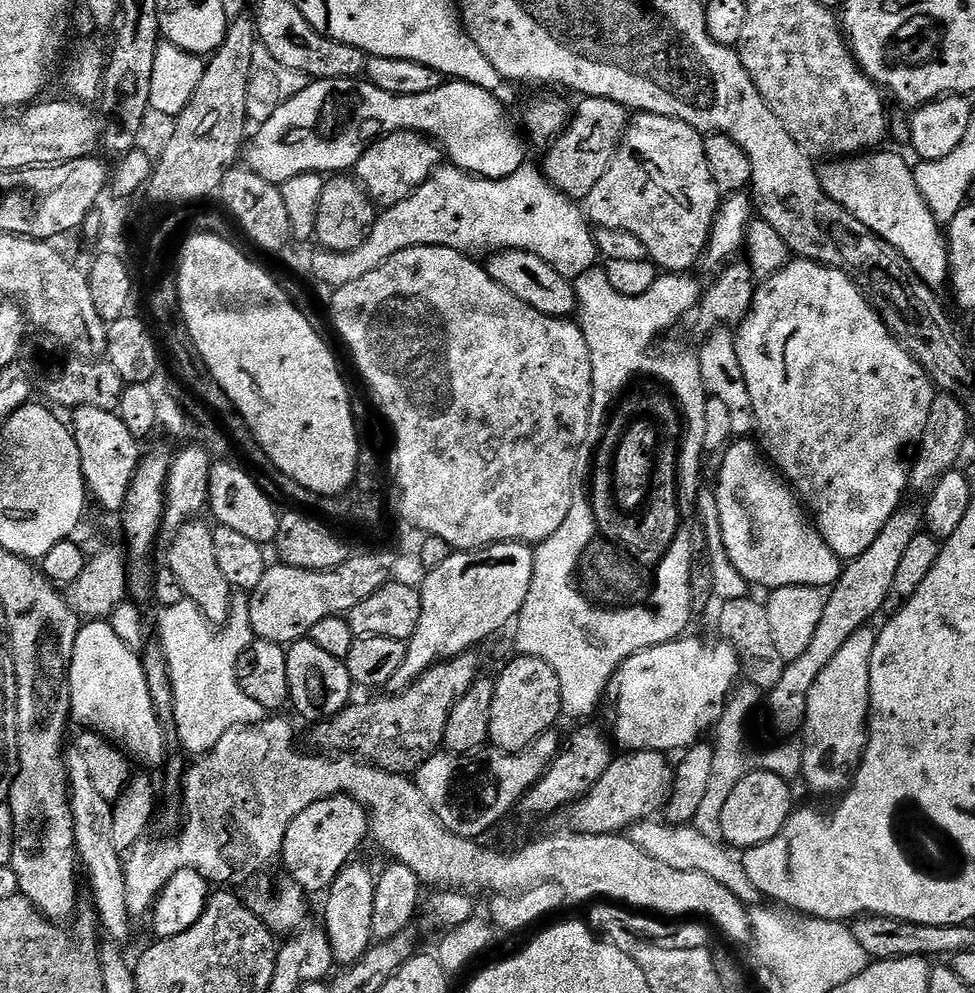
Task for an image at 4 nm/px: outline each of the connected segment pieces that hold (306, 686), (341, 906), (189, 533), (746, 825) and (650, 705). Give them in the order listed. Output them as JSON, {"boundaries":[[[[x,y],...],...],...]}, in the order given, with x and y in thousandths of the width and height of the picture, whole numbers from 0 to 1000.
{"boundaries":[[[[319,642],[303,645],[294,650],[293,656],[293,679],[297,682],[295,703],[298,712],[304,712],[310,724],[319,727],[337,725],[357,712],[362,704],[363,690],[354,666],[343,663],[343,659],[334,659],[334,655],[330,655]]],[[[359,868],[347,880],[347,884],[334,899],[331,934],[334,936],[343,957],[346,972],[360,973],[368,970],[384,950],[384,900],[387,883],[373,870]]],[[[208,523],[193,525],[184,536],[179,537],[176,553],[172,556],[170,571],[187,586],[190,601],[211,618],[216,628],[229,630],[234,627],[234,620],[238,617],[238,602],[240,594],[228,579],[224,571],[224,561],[219,555],[219,535],[208,528]]],[[[777,776],[761,783],[757,792],[750,797],[749,804],[742,813],[742,849],[752,855],[766,856],[790,848],[790,844],[797,842],[812,823],[812,794],[813,791],[809,787],[794,778]]],[[[694,642],[676,649],[670,653],[661,653],[657,657],[652,657],[642,668],[632,677],[630,682],[630,697],[632,693],[632,726],[628,729],[627,740],[630,742],[630,749],[633,754],[645,757],[679,757],[682,759],[696,758],[698,755],[705,755],[719,744],[721,737],[729,738],[733,734],[734,729],[742,720],[743,714],[747,710],[747,704],[751,701],[753,694],[756,692],[755,684],[761,681],[761,670],[757,658],[744,647],[735,647],[736,649],[721,649],[718,645],[706,645],[707,642]]]]}

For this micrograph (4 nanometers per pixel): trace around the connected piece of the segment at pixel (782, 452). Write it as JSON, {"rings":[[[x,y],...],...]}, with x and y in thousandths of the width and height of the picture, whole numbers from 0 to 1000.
{"rings":[[[824,260],[809,261],[801,274],[787,279],[787,281],[776,289],[775,298],[771,301],[771,310],[767,314],[767,319],[765,319],[765,321],[763,321],[763,323],[761,323],[761,325],[754,331],[753,337],[757,362],[761,367],[761,373],[764,374],[765,389],[768,390],[768,397],[772,407],[772,417],[775,419],[774,434],[776,436],[779,435],[779,443],[777,442],[778,450],[782,452],[785,460],[787,460],[787,462],[799,472],[804,482],[807,483],[809,488],[811,488],[811,490],[818,496],[819,503],[824,505],[827,509],[828,515],[835,521],[837,532],[841,535],[841,541],[847,546],[847,550],[851,550],[851,554],[855,554],[855,558],[861,560],[863,565],[869,566],[876,562],[880,562],[885,556],[892,554],[892,550],[896,544],[905,538],[909,526],[913,526],[913,522],[916,518],[919,517],[919,515],[922,515],[925,499],[927,495],[930,496],[933,487],[933,469],[930,462],[927,463],[927,459],[931,453],[932,455],[936,454],[943,448],[945,439],[949,435],[950,422],[956,418],[956,411],[959,407],[960,400],[960,390],[958,386],[956,386],[956,380],[949,371],[942,366],[939,360],[915,337],[915,333],[908,328],[907,321],[903,319],[903,315],[894,309],[894,305],[892,305],[889,298],[887,298],[886,293],[883,292],[869,276],[858,270],[848,270],[845,266],[840,266],[834,262],[827,262]]]}

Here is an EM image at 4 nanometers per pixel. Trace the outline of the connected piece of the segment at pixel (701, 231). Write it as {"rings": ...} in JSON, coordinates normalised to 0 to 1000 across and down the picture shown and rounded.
{"rings":[[[658,113],[645,120],[632,158],[622,175],[613,179],[613,187],[597,202],[597,209],[611,230],[633,230],[650,236],[663,248],[674,271],[685,276],[702,276],[719,265],[739,204],[741,195],[728,175],[728,167],[724,167],[722,137],[698,121]]]}

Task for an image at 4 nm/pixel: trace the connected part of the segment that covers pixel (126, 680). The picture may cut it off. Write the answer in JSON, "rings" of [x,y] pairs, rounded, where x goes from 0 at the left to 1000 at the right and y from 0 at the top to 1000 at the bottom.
{"rings":[[[95,624],[83,631],[70,676],[74,725],[82,728],[83,734],[99,737],[108,745],[115,746],[138,768],[141,765],[148,772],[145,774],[167,774],[174,761],[168,746],[169,730],[160,720],[145,662],[135,656],[125,642],[121,642],[114,627]]]}

